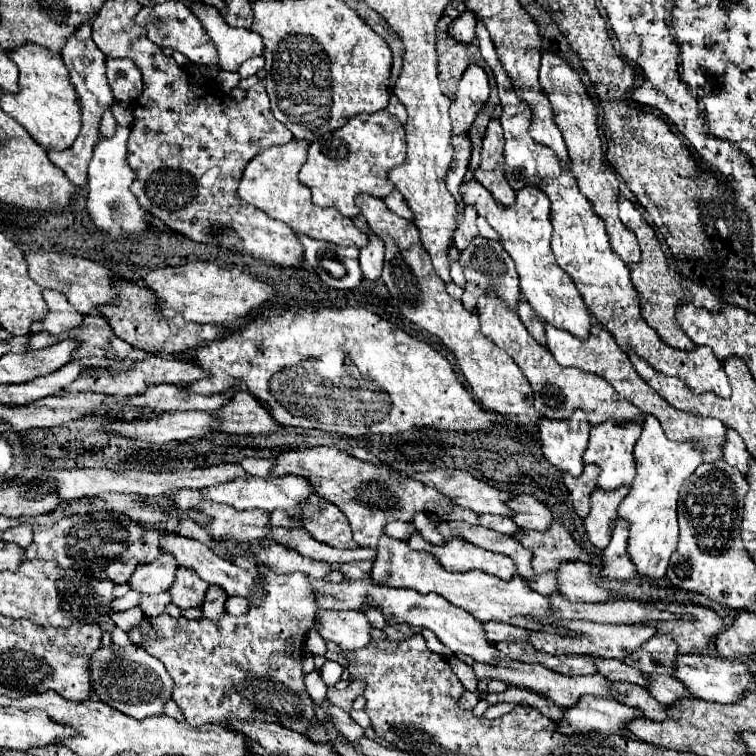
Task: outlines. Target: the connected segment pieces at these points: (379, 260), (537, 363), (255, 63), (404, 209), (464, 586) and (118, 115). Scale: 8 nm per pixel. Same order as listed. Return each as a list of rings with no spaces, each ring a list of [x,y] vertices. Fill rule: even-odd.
[[[369,235],[369,243],[361,249],[361,269],[363,277],[377,281],[383,269],[383,243],[377,235]]]
[[[497,295],[479,297],[477,313],[481,319],[481,333],[485,333],[489,339],[493,339],[493,343],[497,347],[501,347],[519,365],[523,375],[529,379],[533,393],[535,393],[535,409],[543,417],[547,417],[547,419],[569,419],[569,415],[575,409],[581,409],[585,413],[591,413],[589,415],[591,427],[595,427],[597,423],[605,423],[609,419],[617,421],[617,423],[635,421],[635,423],[643,425],[645,415],[641,413],[641,409],[637,409],[629,401],[621,399],[613,391],[613,387],[609,383],[605,383],[603,377],[583,373],[583,371],[573,369],[573,367],[561,367],[553,359],[553,355],[527,333],[521,319],[515,313],[511,313]]]
[[[263,57],[249,59],[249,63],[243,63],[243,65],[237,69],[237,73],[239,73],[239,75],[245,79],[245,77],[251,77],[251,75],[255,75],[259,69],[263,69],[263,65],[265,65]]]
[[[393,191],[391,195],[387,195],[385,197],[385,203],[387,203],[387,209],[389,211],[393,211],[395,215],[399,215],[399,217],[405,217],[405,219],[413,219],[413,213],[411,213],[411,209],[407,207],[407,203],[405,203],[405,199],[403,199],[403,195],[399,193],[399,191]]]
[[[381,535],[377,543],[377,551],[379,555],[373,563],[373,583],[391,585],[391,587],[407,587],[423,595],[437,593],[445,597],[449,603],[471,613],[481,623],[503,621],[503,623],[523,627],[523,629],[553,631],[551,625],[541,625],[541,623],[527,619],[527,615],[537,617],[537,619],[553,619],[553,611],[549,607],[549,599],[531,591],[527,585],[523,585],[519,575],[515,575],[511,581],[503,581],[485,571],[451,573],[451,571],[445,571],[429,551],[415,551],[407,545],[407,541],[397,541],[387,535]]]
[[[117,101],[117,103],[111,107],[111,113],[113,113],[113,117],[117,119],[117,123],[123,125],[123,127],[129,127],[129,125],[133,123],[133,105],[131,105],[131,103]]]

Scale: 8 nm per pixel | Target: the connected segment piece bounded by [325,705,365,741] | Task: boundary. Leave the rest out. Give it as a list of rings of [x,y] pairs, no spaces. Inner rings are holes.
[[[329,705],[329,707],[325,707],[325,709],[329,711],[329,715],[331,715],[335,727],[337,727],[347,739],[357,741],[357,739],[361,739],[361,737],[365,735],[363,727],[359,727],[357,723],[353,723],[353,721],[349,719],[349,715],[347,715],[343,709],[339,709],[339,707],[335,707],[335,705]]]

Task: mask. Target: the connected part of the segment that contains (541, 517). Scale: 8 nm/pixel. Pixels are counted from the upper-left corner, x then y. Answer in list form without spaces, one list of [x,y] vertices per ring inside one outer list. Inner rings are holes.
[[[515,495],[511,501],[515,523],[521,529],[533,529],[533,531],[547,531],[549,523],[553,521],[553,515],[549,507],[539,503],[533,495]]]

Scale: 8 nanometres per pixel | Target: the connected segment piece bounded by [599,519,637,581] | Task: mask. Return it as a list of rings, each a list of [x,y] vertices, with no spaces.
[[[617,521],[615,523],[615,531],[611,537],[611,543],[607,545],[607,549],[603,551],[603,567],[599,571],[601,577],[605,579],[633,579],[635,567],[631,563],[631,559],[627,557],[627,539],[629,539],[629,525],[627,521]]]

